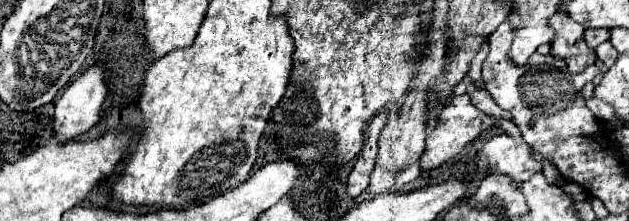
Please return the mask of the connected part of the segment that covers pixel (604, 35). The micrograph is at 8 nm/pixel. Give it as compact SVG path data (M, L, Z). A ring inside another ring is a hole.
M588 28L586 32L584 32L584 38L586 38L586 44L588 44L590 48L596 48L596 46L600 46L602 42L610 40L610 30Z

